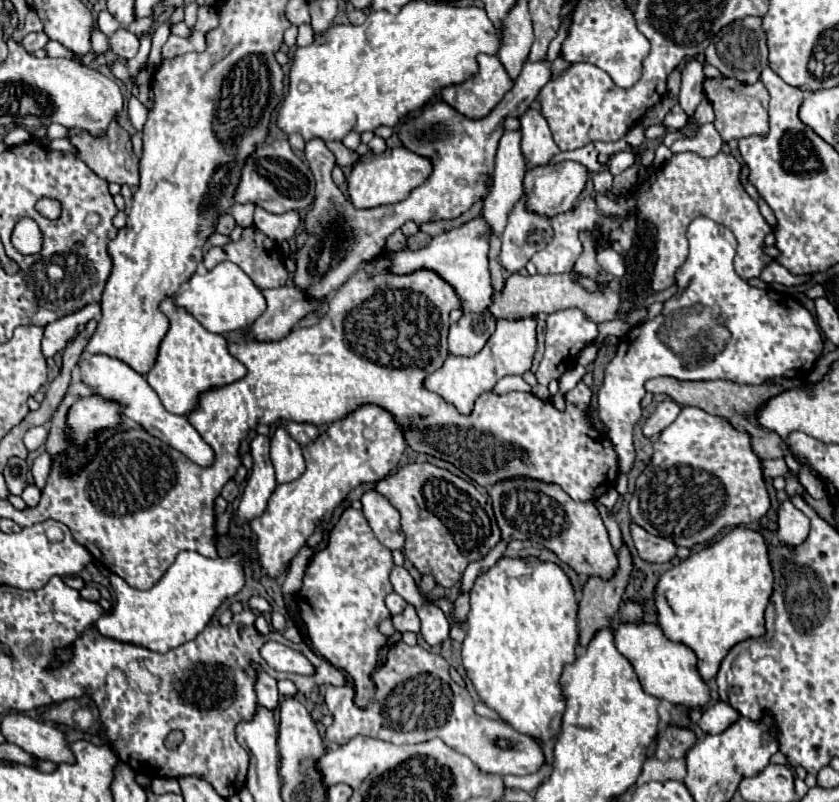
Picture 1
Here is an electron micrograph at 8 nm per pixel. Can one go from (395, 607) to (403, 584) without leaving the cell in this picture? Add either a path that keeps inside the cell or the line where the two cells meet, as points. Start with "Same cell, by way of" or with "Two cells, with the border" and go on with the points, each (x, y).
Two cells, with the border (393, 591), (396, 592), (396, 594), (402, 596), (402, 598), (406, 600), (407, 604)

